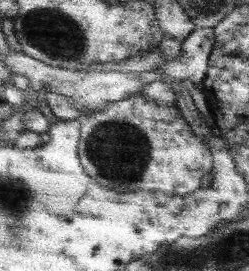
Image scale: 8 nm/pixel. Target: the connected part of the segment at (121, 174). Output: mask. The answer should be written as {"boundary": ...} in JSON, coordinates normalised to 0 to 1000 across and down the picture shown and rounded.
{"boundary":[[[558,339],[329,443],[317,576],[345,638],[494,712],[558,701],[679,720],[779,716],[815,653],[863,627],[859,561],[703,391],[614,376]]]}

